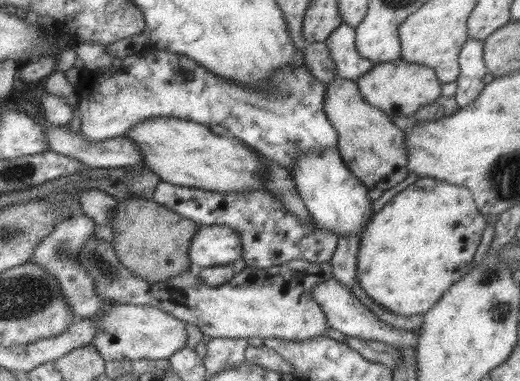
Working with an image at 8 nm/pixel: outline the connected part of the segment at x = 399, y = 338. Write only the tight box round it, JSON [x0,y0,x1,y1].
[310,277,416,349]

